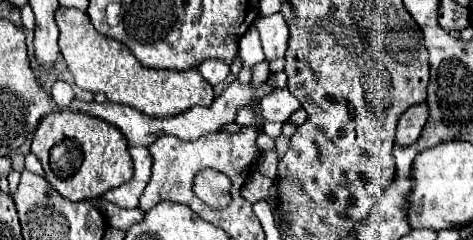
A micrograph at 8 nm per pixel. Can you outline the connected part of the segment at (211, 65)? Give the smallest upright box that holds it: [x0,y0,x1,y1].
[199,60,229,86]

